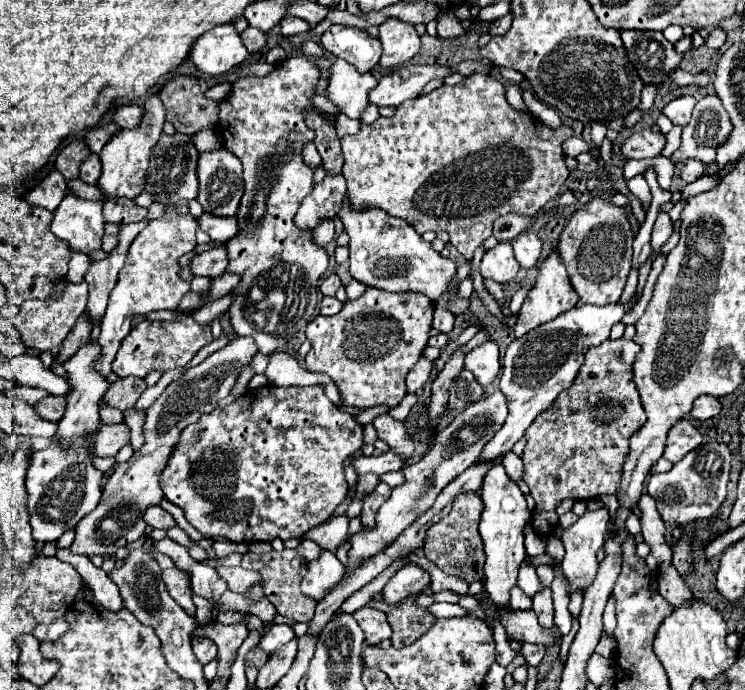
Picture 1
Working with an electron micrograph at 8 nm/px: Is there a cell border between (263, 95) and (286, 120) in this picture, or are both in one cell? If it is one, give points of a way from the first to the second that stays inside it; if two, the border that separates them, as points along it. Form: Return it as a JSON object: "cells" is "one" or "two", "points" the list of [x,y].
{"cells":"one","points":[[271,111]]}

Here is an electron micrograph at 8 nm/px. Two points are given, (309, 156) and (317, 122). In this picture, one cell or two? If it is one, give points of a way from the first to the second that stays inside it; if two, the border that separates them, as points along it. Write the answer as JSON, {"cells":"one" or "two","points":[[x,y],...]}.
{"cells":"two","points":[[313,141],[313,144],[316,146],[317,152],[320,154],[320,157],[322,158],[321,164]]}

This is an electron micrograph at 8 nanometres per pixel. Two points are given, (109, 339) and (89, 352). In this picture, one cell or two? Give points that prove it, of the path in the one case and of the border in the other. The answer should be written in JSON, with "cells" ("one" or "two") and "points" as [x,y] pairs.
{"cells":"two","points":[[98,342],[101,345],[101,357],[99,362],[97,362],[96,369],[101,376],[104,376],[106,378]]}

